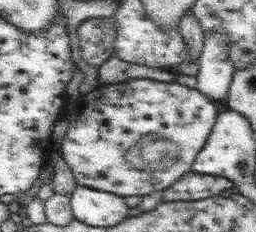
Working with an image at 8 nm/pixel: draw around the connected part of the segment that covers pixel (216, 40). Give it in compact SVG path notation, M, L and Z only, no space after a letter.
M213 32L206 36L196 88L201 89L214 102L228 100L234 85L237 68L231 60L231 46L233 40L223 32Z

